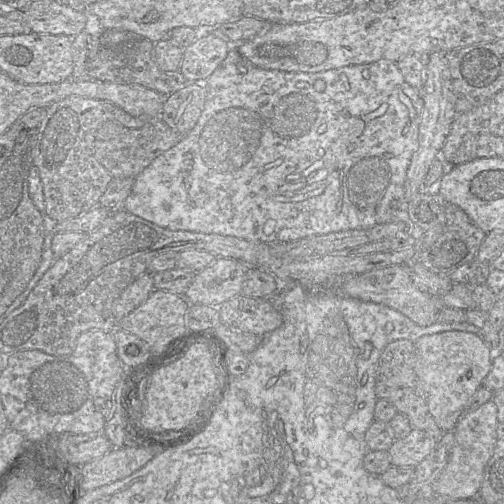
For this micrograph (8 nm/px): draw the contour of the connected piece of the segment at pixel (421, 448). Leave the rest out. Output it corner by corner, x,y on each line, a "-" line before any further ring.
412,429
402,439
396,440
390,446
391,466
417,466
435,448
438,440
428,433

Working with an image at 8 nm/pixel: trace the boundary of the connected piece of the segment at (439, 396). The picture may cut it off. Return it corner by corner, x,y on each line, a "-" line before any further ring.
464,331
423,336
413,344
418,389
429,413
443,432
454,431
467,402
490,372
494,351
481,335

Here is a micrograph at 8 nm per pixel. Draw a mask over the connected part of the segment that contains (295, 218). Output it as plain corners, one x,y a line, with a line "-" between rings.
232,45
224,61
204,81
204,89
205,105
196,125
176,145
157,156
134,178
131,193
123,205
125,211
169,230
214,233
269,244
408,221
403,187
411,158
418,147
423,99
417,89
405,82
395,63
379,60
317,73
266,70
252,64
238,52
237,45

